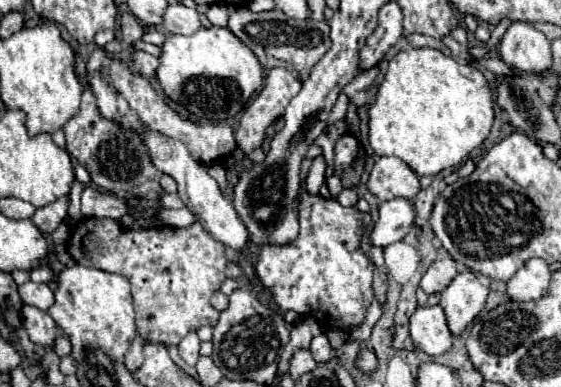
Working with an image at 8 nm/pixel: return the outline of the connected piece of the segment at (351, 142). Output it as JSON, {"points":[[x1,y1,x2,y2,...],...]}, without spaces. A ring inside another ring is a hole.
{"points":[[343,135,335,145,335,171,337,171,337,175,341,175,343,169,351,167,355,157,357,157,357,139,353,135]]}

